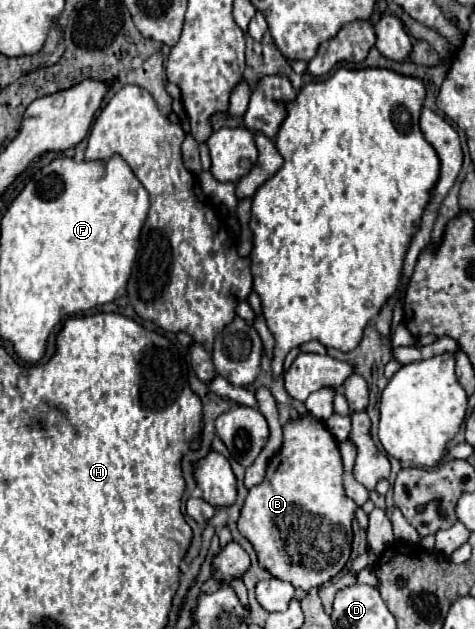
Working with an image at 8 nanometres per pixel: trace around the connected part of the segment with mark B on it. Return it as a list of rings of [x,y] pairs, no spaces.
[[[303,417],[283,425],[283,445],[269,459],[263,483],[249,489],[237,527],[255,547],[263,569],[297,589],[309,591],[311,587],[321,587],[345,567],[351,553],[351,517],[355,509],[355,501],[345,495],[341,453],[333,435],[315,417]]]

